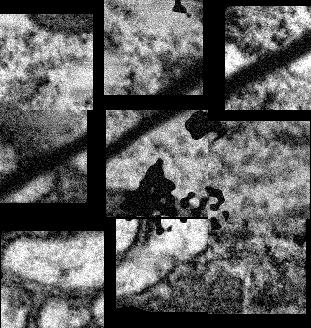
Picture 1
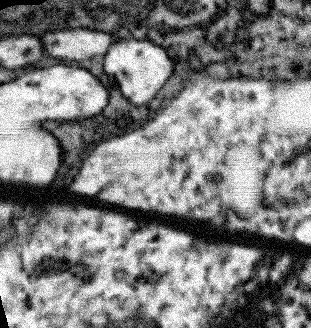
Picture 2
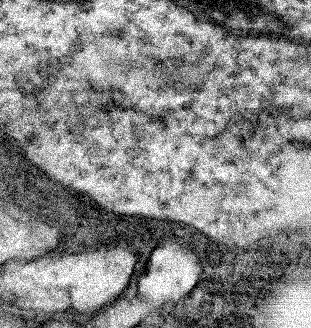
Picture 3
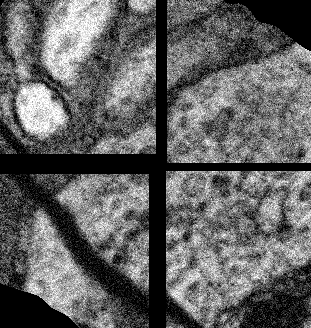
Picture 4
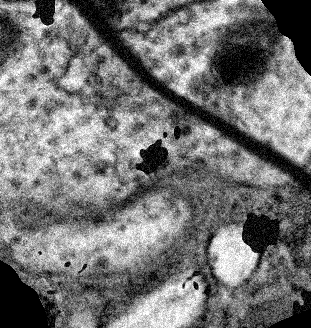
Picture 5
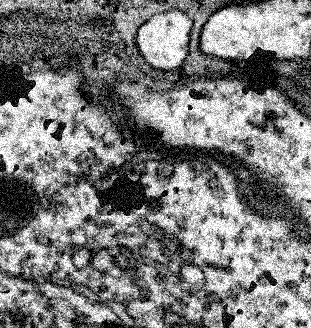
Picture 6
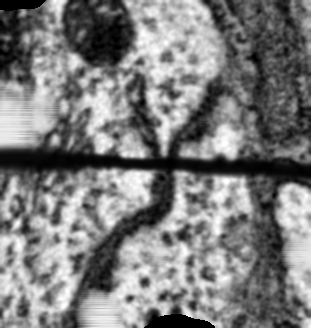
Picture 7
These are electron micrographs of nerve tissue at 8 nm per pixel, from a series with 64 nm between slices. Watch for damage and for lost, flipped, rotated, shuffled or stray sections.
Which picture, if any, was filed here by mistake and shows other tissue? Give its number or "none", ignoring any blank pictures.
none

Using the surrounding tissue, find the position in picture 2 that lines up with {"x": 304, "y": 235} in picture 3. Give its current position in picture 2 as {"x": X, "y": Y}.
{"x": 273, "y": 60}

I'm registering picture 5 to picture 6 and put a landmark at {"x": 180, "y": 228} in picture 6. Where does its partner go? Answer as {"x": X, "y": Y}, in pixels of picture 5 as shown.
{"x": 109, "y": 117}

